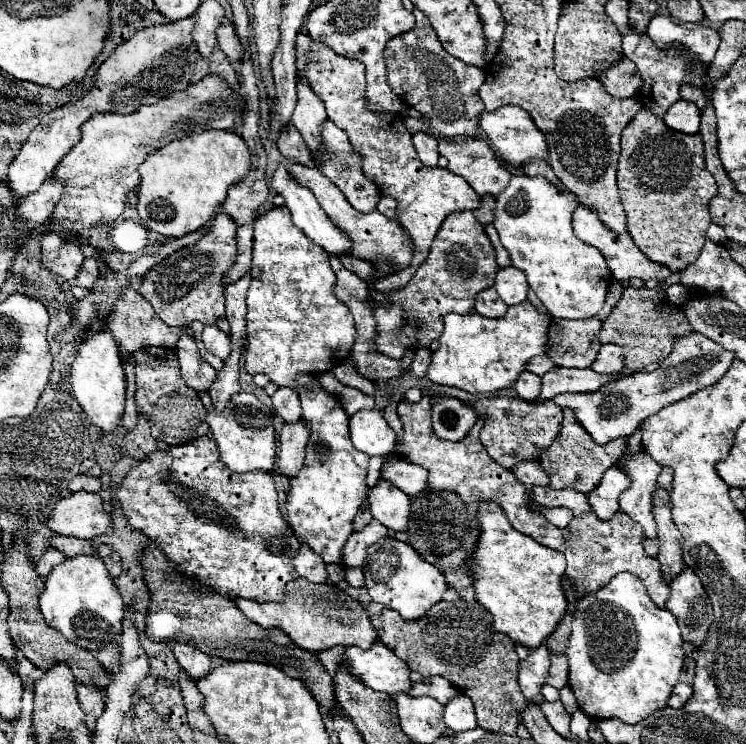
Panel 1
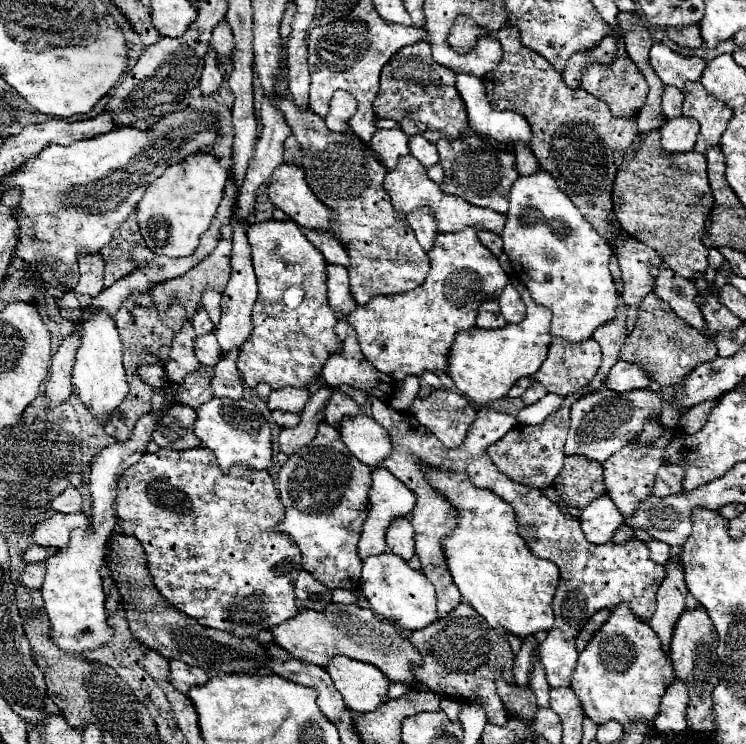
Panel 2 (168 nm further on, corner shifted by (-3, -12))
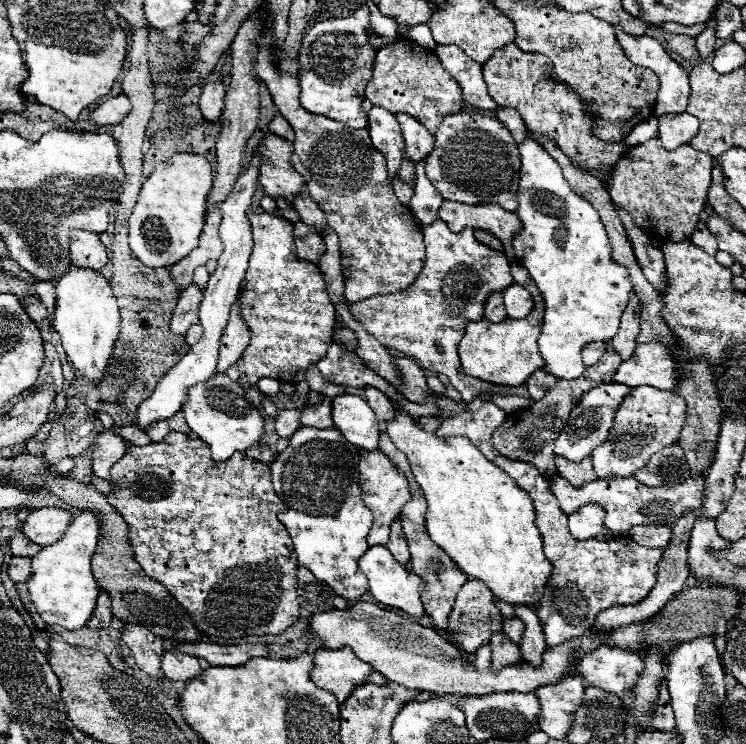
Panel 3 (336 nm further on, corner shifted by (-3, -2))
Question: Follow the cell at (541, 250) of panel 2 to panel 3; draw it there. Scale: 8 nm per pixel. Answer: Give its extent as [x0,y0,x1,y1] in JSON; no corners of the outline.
[512,138,632,380]

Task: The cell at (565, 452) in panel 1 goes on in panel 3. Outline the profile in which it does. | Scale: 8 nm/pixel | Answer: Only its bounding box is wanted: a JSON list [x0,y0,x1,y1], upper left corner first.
[556,456,596,486]

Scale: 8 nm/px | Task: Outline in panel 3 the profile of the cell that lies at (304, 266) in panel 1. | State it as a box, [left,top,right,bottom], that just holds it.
[240,212,336,384]

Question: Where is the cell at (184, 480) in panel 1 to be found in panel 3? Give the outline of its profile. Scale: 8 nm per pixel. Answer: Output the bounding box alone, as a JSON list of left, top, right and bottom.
[108,432,300,638]

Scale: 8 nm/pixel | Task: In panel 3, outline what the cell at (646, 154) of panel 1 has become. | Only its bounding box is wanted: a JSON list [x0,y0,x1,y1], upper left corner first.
[604,138,714,242]

